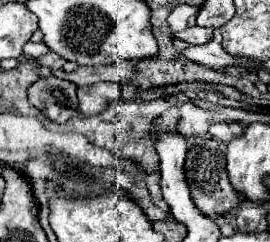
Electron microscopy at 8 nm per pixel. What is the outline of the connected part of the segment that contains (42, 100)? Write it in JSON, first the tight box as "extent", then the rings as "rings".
{"extent":[28,76,78,124],"rings":[[[56,76],[38,78],[28,88],[28,100],[30,104],[34,104],[34,108],[38,108],[48,120],[56,124],[64,124],[74,114],[78,114],[76,84]]]}

